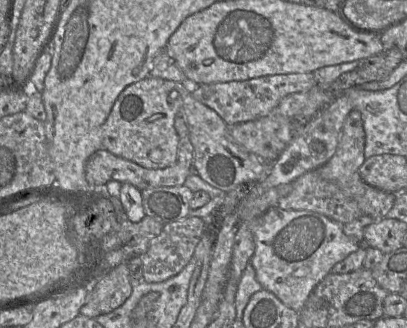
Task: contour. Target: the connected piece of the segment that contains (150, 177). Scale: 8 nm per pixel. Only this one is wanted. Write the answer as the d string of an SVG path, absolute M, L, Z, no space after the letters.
M104 148L93 153L85 167L88 183L102 192L111 180L130 183L141 191L152 187L181 186L192 172L195 172L193 168L178 161L164 169L147 169Z

